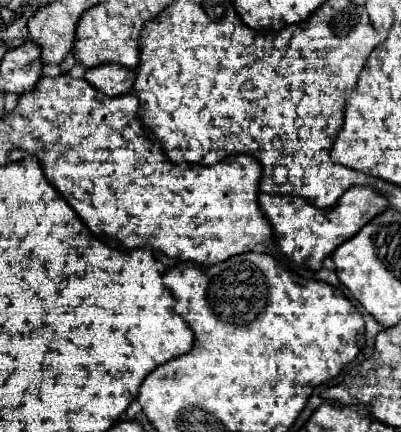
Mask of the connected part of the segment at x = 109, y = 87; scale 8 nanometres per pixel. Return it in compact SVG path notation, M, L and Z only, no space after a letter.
M100 65L100 67L92 67L86 71L84 79L100 89L102 93L116 97L116 95L124 95L124 93L132 93L132 85L134 85L134 71L126 69L122 65Z

